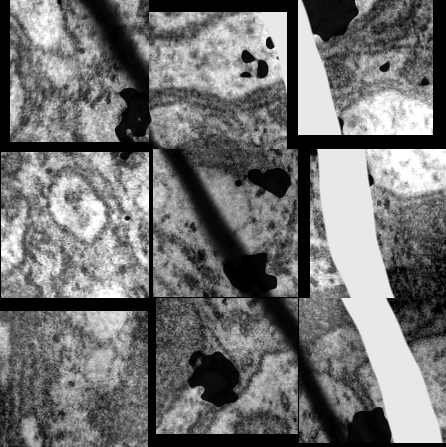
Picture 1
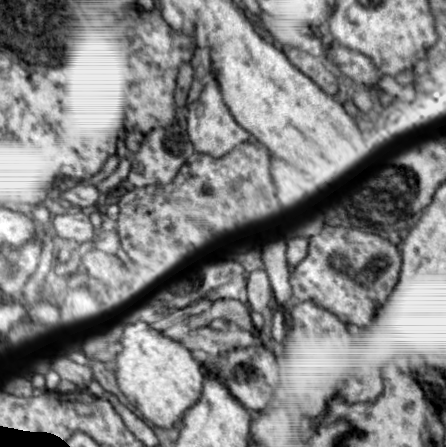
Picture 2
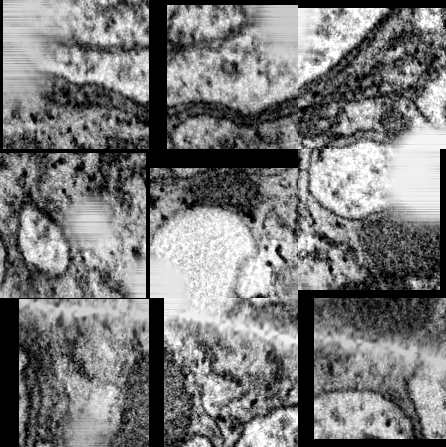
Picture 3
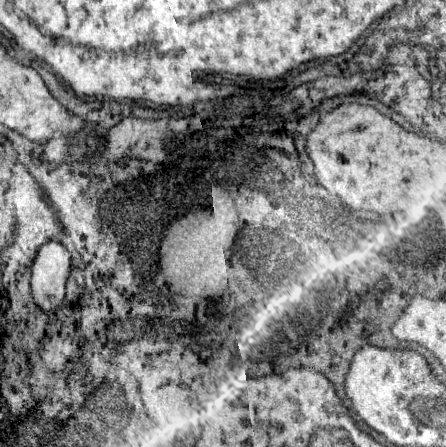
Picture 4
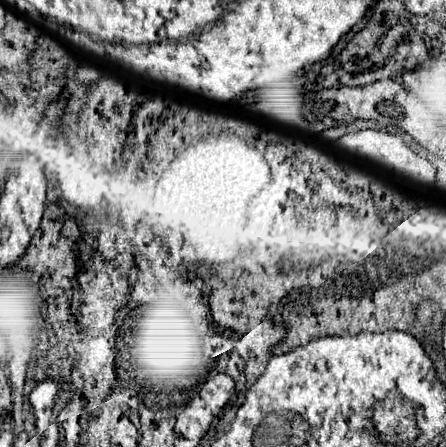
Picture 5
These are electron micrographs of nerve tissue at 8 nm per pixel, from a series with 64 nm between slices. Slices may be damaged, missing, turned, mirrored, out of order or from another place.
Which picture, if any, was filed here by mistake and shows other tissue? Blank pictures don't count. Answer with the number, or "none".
2

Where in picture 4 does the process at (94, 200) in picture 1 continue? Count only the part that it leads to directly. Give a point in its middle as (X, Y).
(50, 270)

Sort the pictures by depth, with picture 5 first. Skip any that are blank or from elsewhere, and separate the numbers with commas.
5, 3, 1, 4

